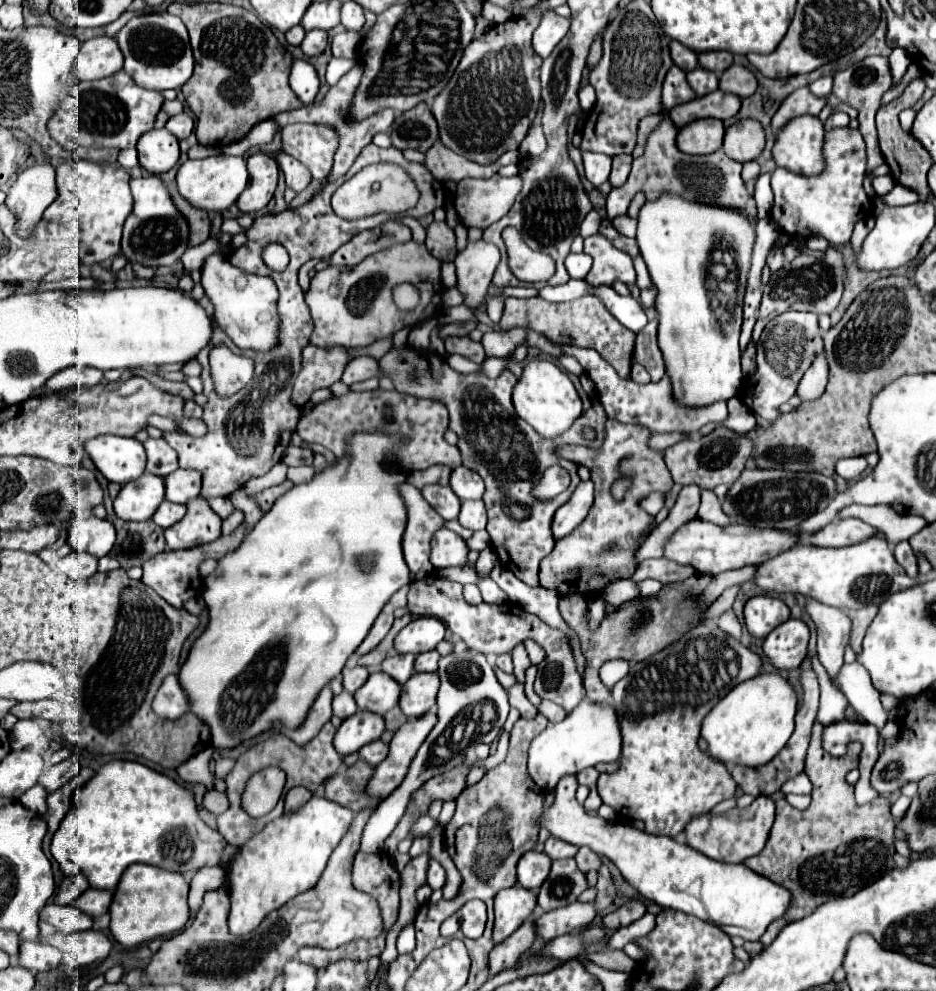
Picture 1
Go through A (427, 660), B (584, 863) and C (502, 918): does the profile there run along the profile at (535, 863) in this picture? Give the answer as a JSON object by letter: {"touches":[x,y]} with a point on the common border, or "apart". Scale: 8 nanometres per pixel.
{"A":"apart","B":"apart","C":{"touches":[526,887]}}

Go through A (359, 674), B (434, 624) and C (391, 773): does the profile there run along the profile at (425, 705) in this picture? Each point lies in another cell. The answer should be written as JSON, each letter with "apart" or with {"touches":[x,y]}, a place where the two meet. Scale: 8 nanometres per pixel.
{"A":"apart","B":"apart","C":{"touches":[422,714]}}

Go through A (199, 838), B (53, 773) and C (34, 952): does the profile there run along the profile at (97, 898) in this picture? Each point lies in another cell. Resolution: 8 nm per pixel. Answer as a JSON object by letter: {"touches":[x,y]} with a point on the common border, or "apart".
{"A":{"touches":[99,888]},"B":"apart","C":"apart"}

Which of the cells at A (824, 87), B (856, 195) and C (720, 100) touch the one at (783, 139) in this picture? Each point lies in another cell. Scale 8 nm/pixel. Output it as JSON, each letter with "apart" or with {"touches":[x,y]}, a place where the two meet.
{"A":"apart","B":{"touches":[808,174]},"C":"apart"}

